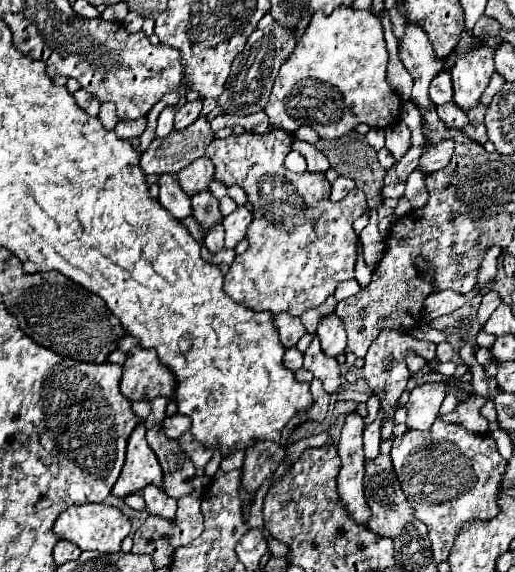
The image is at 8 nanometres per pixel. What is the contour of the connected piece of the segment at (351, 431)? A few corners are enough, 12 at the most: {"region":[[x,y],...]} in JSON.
{"region":[[345,418],[339,496],[357,524],[369,508],[363,496],[363,418]]}

